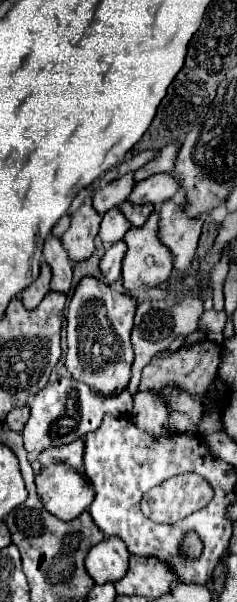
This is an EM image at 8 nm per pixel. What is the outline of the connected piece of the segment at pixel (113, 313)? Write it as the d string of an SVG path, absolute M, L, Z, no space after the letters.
M84 277L68 305L66 367L74 379L86 383L96 395L118 395L130 381L134 349L130 343L136 297L120 295L98 279Z

